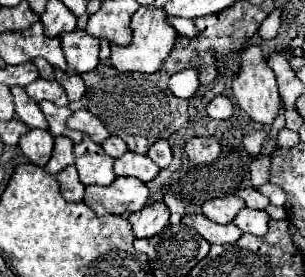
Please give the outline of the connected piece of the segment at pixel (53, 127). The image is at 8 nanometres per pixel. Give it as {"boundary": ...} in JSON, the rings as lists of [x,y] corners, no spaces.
{"boundary":[[[40,102],[40,110],[44,112],[46,120],[48,120],[48,130],[52,136],[68,136],[70,140],[74,140],[76,144],[82,140],[82,132],[76,132],[76,130],[70,130],[66,126],[68,122],[68,116],[72,114],[72,110],[68,106],[64,108],[58,108],[50,102]]]}

